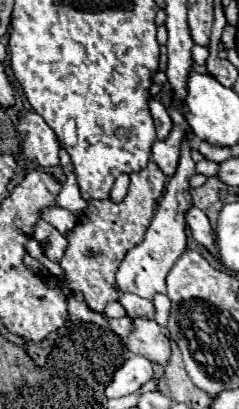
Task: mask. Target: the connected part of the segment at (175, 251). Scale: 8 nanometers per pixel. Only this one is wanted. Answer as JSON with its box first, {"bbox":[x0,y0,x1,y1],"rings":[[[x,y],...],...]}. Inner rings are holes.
{"bbox":[116,143,194,301],"rings":[[[184,143],[184,151],[180,155],[180,163],[176,173],[168,179],[166,193],[162,201],[158,203],[158,211],[146,231],[146,237],[140,245],[136,245],[128,255],[124,257],[124,263],[120,263],[118,273],[116,273],[116,283],[120,291],[124,293],[134,293],[138,297],[144,297],[152,301],[156,293],[166,293],[164,279],[168,271],[174,267],[176,259],[186,251],[186,241],[184,241],[184,211],[190,207],[188,201],[188,181],[194,175],[194,161],[190,159],[190,143]]]}

